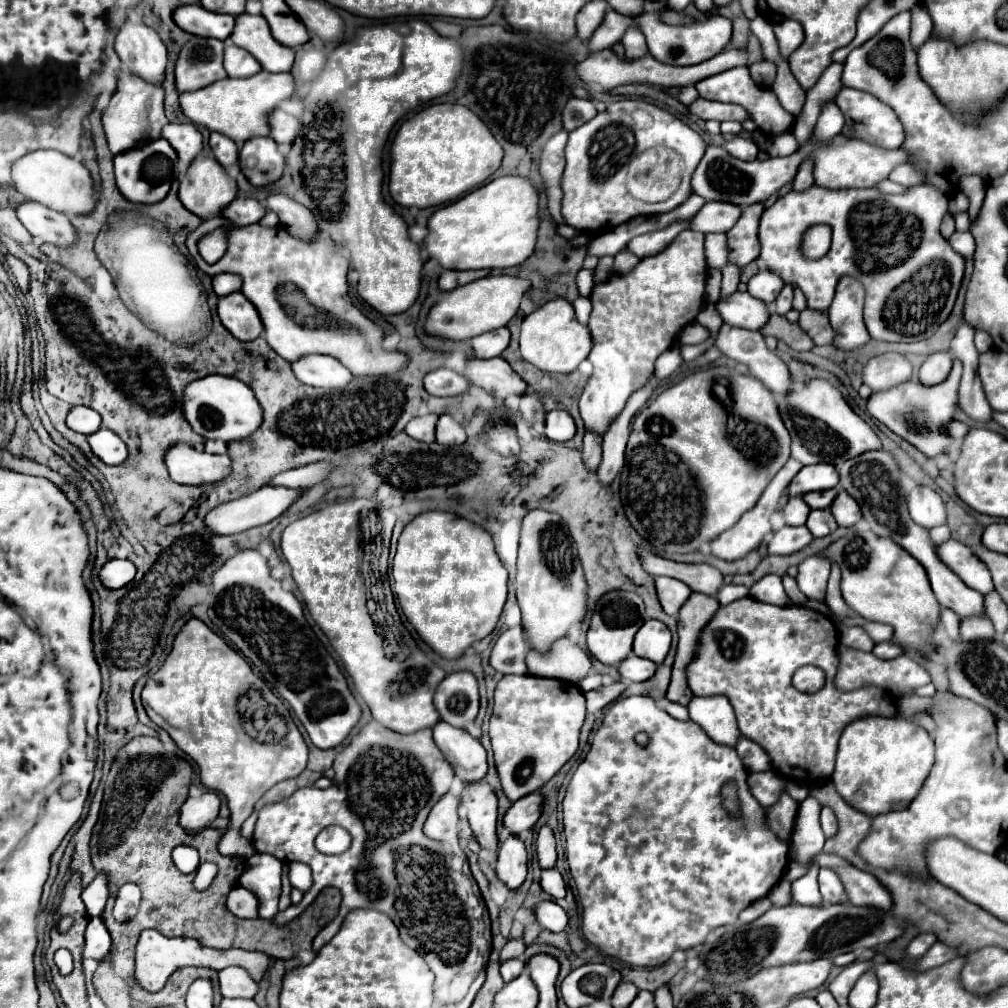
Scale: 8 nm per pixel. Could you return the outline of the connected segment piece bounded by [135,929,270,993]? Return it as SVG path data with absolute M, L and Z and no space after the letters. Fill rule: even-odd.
M146 929L142 931L136 945L135 955L135 978L150 993L152 991L160 991L166 983L166 979L180 967L208 967L214 971L222 971L230 965L242 967L250 973L250 977L254 981L260 981L270 965L270 957L264 953L256 953L256 951L244 951L244 949L228 949L228 951L220 951L220 949L210 949L200 945L196 939L166 939L162 933L154 931L154 929Z

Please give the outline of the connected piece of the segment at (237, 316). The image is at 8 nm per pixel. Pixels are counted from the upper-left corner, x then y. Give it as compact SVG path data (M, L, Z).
M230 293L218 299L220 321L240 341L254 341L262 333L262 321L254 305L242 293Z

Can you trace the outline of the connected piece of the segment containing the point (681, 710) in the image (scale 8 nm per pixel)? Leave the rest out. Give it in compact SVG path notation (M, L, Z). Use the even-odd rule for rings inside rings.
M666 699L658 701L660 707L664 707L672 717L676 717L678 721L686 721L688 719L688 709L684 705L676 705L676 703L668 703Z

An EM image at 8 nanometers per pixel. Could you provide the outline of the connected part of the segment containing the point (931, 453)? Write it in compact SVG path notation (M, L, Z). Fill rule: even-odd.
M954 359L952 371L948 373L948 377L938 383L938 385L922 385L920 381L906 381L900 383L896 387L884 389L884 391L874 391L868 401L866 401L866 409L868 413L878 419L880 423L884 423L890 431L894 431L898 437L906 439L910 445L914 445L918 451L922 451L926 457L938 457L942 453L954 455L954 439L946 433L946 425L952 421L952 417L930 417L928 409L956 409L958 407L958 383L960 383L960 375L962 375L962 365L958 359ZM934 399L948 399L948 407L936 407Z

